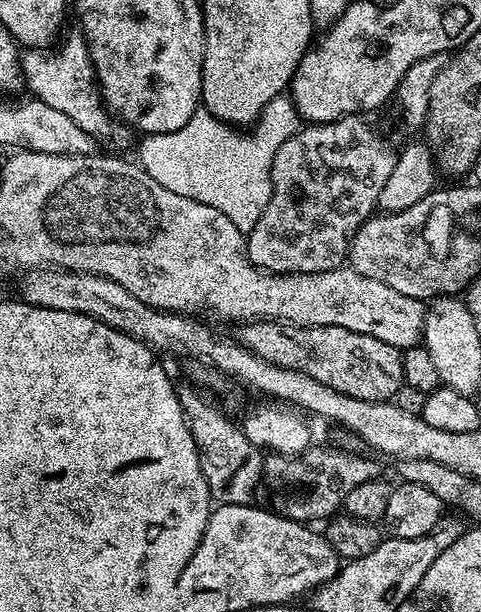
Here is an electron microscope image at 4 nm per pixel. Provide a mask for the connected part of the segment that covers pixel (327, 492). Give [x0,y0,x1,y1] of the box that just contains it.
[261,445,383,524]

